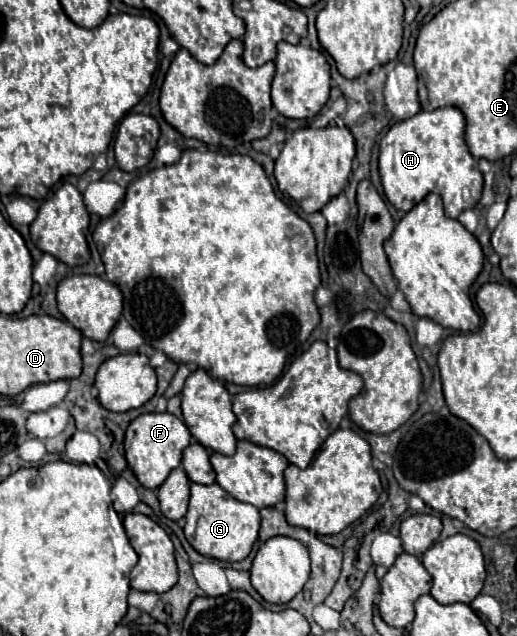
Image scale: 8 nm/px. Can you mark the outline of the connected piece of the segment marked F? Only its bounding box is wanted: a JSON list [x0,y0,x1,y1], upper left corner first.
[124,413,192,489]

